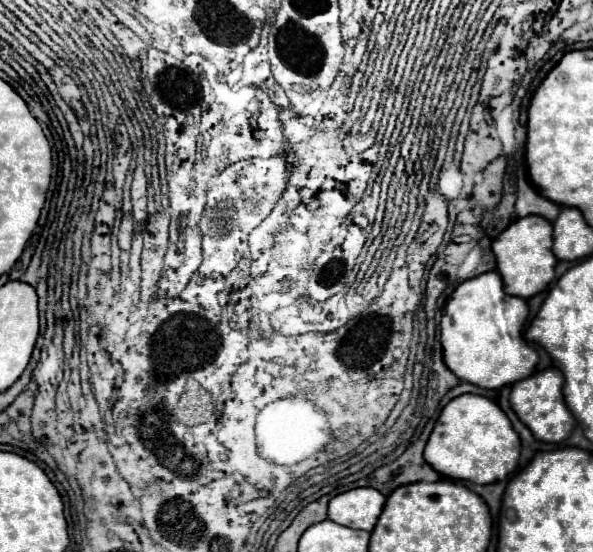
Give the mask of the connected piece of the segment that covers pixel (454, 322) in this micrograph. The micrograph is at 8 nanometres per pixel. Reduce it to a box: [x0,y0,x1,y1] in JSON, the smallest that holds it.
[441,270,539,390]

